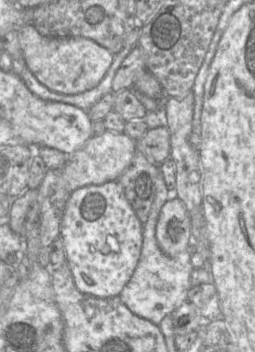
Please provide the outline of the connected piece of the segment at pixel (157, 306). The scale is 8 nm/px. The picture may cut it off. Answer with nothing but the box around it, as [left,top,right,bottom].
[119,166,211,325]

